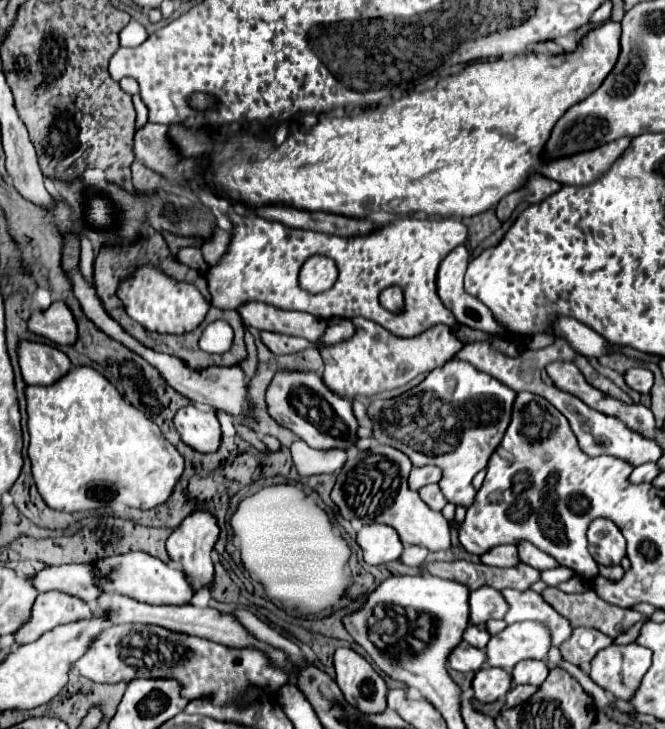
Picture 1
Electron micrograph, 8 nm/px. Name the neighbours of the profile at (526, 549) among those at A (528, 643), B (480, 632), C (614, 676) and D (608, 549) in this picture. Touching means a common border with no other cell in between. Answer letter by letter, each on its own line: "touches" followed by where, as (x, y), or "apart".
A: apart
B: apart
C: apart
D: apart

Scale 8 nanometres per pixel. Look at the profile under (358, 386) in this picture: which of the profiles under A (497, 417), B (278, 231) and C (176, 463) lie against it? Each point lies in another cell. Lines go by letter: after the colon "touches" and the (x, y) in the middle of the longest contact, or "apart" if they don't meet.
A: touches (440, 366)
B: touches (398, 334)
C: apart

